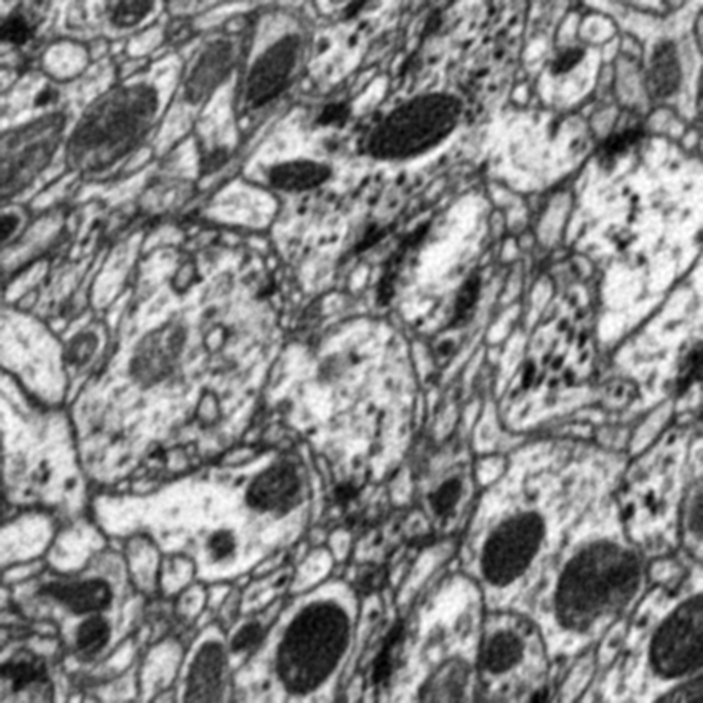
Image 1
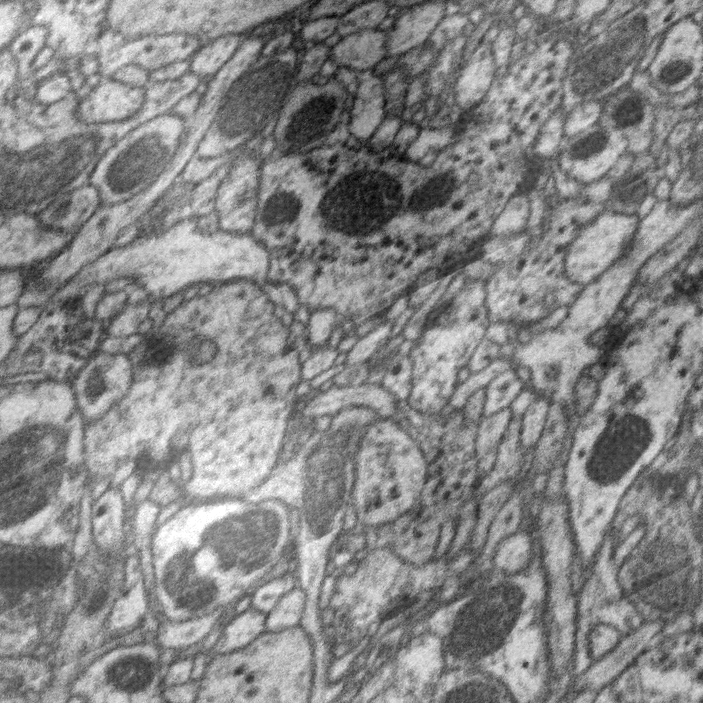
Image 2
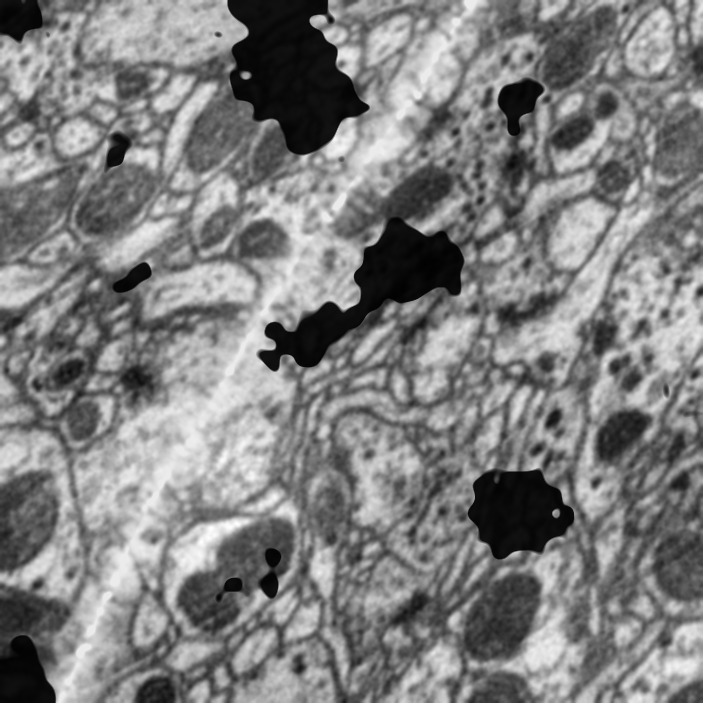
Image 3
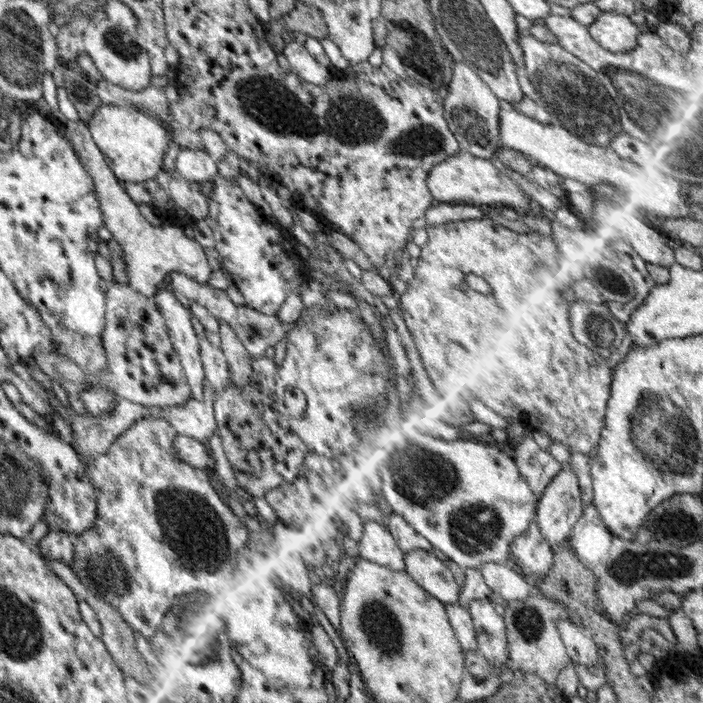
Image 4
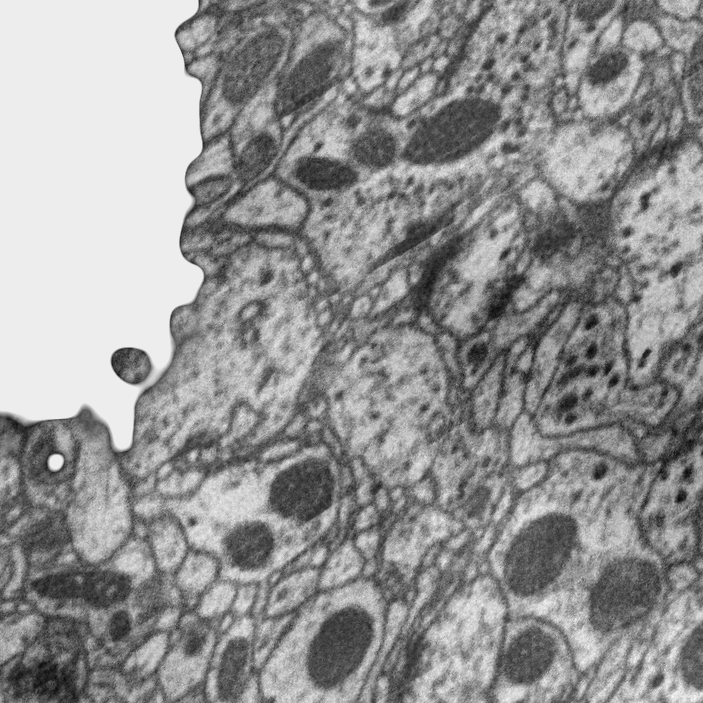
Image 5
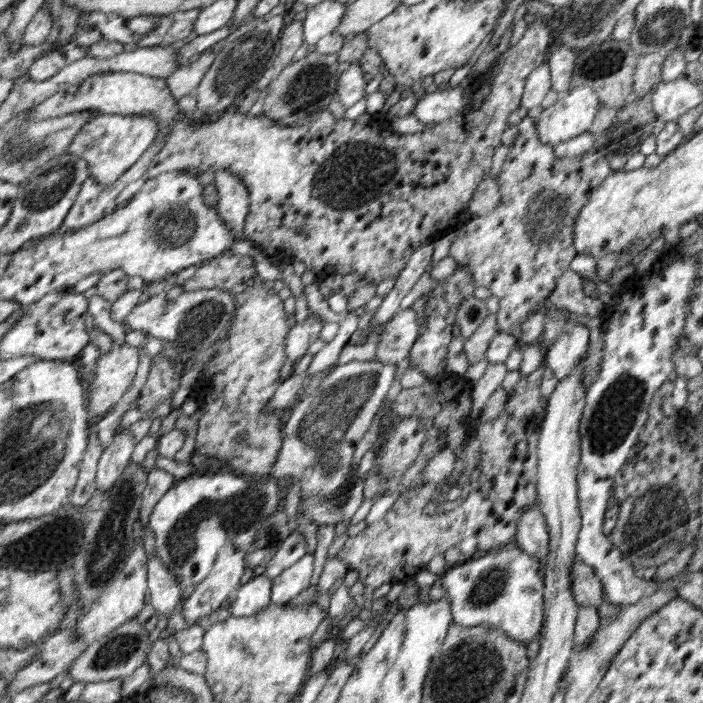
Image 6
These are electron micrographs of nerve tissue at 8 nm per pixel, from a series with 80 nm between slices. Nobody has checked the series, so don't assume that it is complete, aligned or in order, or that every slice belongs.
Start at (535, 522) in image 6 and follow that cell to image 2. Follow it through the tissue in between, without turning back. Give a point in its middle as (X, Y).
(514, 555)

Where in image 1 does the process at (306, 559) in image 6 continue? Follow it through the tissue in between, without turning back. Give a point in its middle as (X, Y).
(317, 567)

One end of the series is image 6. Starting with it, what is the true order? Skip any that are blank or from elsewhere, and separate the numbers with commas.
6, 2, 3, 4, 5, 1

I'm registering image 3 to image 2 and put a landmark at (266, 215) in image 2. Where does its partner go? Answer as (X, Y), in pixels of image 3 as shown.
(242, 243)

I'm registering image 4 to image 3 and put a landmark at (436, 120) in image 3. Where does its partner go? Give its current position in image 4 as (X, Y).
(261, 34)

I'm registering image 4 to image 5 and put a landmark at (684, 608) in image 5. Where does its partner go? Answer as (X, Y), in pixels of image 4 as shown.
(45, 583)

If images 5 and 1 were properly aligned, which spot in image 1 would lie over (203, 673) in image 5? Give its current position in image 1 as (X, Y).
(176, 676)

